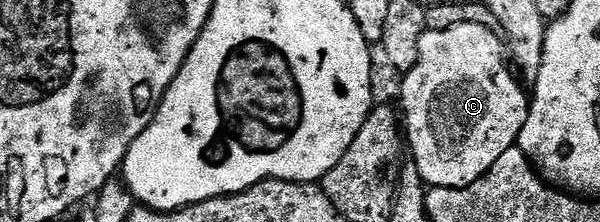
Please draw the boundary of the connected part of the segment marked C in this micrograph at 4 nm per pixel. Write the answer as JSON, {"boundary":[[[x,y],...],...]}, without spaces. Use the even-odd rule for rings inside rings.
{"boundary":[[[459,24],[450,30],[425,31],[418,46],[418,62],[409,72],[403,73],[399,104],[410,160],[416,165],[425,185],[469,188],[488,173],[490,166],[494,166],[506,150],[517,147],[520,131],[528,117],[530,100],[520,89],[521,81],[516,81],[511,71],[501,37],[486,26]]]}

